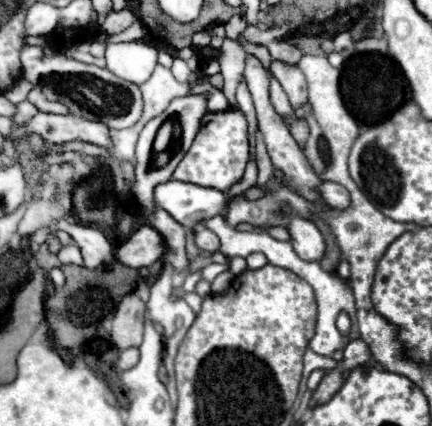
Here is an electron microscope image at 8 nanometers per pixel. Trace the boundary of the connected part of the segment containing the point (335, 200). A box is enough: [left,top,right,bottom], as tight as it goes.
[320,182,350,210]

